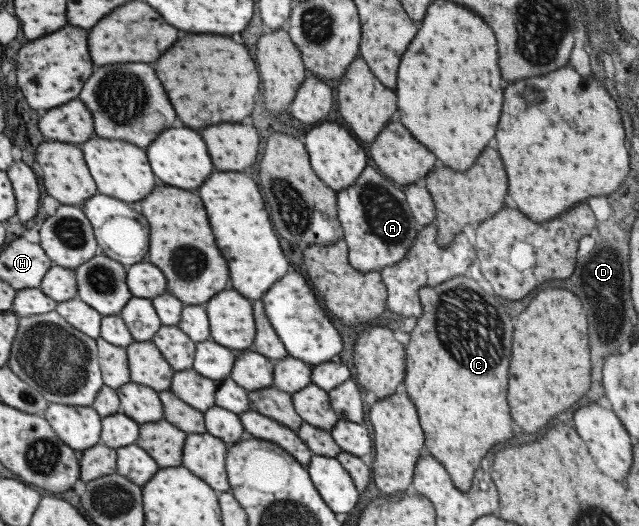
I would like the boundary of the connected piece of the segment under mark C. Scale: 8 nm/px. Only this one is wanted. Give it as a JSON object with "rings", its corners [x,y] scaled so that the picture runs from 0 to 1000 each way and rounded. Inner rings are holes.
{"rings":[[[731,521],[706,527],[681,544],[662,542],[656,548],[654,570],[659,599],[651,605],[640,648],[632,658],[634,747],[651,776],[665,852],[693,884],[709,922],[728,935],[753,871],[759,871],[759,859],[800,833],[800,795],[790,764],[800,605],[784,574]]]}

